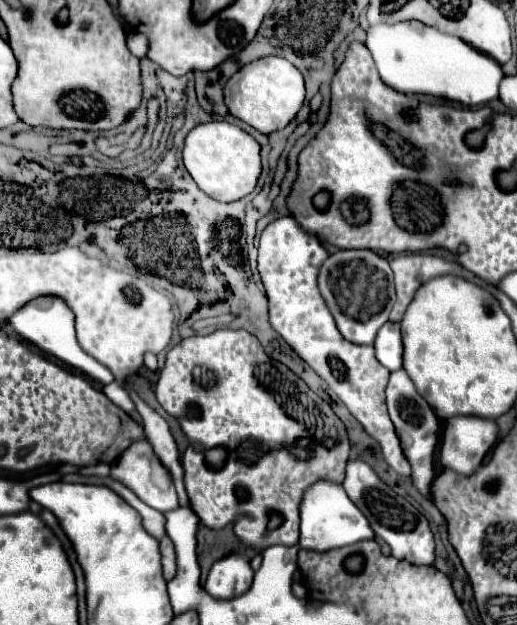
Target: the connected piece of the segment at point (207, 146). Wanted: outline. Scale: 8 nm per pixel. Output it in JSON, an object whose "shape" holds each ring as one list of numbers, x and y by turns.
{"shape":[[205,122,195,126,187,138,183,148,183,164,197,186,211,198,219,202,233,202,253,192,257,178,261,174,261,146,235,124,229,122]]}

